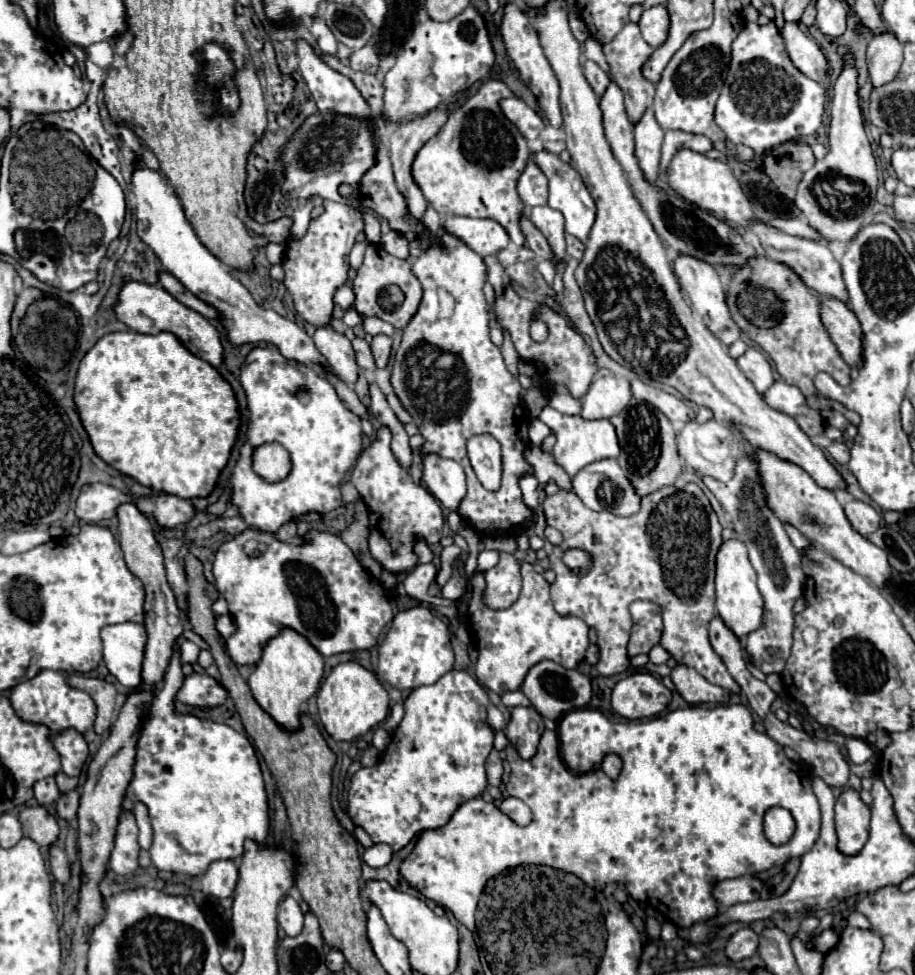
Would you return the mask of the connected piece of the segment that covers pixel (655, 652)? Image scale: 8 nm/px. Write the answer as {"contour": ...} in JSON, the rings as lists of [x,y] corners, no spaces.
{"contour":[[[656,645],[648,655],[650,655],[650,661],[652,661],[654,665],[662,665],[662,663],[666,663],[666,661],[670,659],[670,653],[668,653],[662,645]]]}

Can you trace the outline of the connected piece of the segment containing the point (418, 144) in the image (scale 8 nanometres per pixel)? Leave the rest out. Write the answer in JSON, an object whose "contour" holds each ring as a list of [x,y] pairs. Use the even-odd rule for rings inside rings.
{"contour":[[[436,109],[424,117],[418,117],[416,121],[406,121],[404,125],[398,125],[390,137],[390,161],[392,161],[392,167],[394,167],[394,177],[396,177],[396,185],[400,189],[400,193],[404,193],[406,201],[408,201],[408,211],[416,217],[416,219],[422,219],[422,213],[426,209],[426,199],[420,191],[420,187],[416,185],[414,177],[412,177],[412,163],[414,163],[414,157],[416,153],[422,149],[422,145],[434,137],[438,133],[438,129],[446,123],[446,115],[448,111],[446,109]]]}

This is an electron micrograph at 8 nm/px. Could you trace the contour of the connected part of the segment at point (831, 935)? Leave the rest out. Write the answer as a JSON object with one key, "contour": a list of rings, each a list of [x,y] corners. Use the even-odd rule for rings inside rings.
{"contour":[[[828,929],[828,931],[822,931],[818,937],[814,937],[814,947],[818,951],[830,951],[836,945],[836,941],[838,941],[838,935],[832,929]]]}

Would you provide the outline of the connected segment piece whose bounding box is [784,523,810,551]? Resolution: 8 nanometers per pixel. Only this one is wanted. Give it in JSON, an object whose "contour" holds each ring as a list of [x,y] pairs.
{"contour":[[[784,523],[784,529],[786,529],[786,533],[788,533],[792,545],[794,545],[798,551],[804,551],[804,549],[810,545],[810,541],[808,541],[796,527],[792,527],[790,523]]]}

